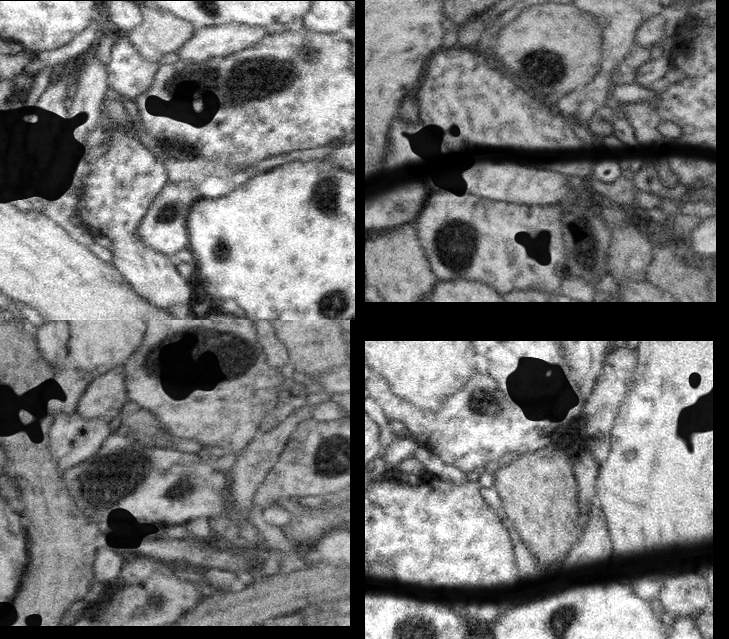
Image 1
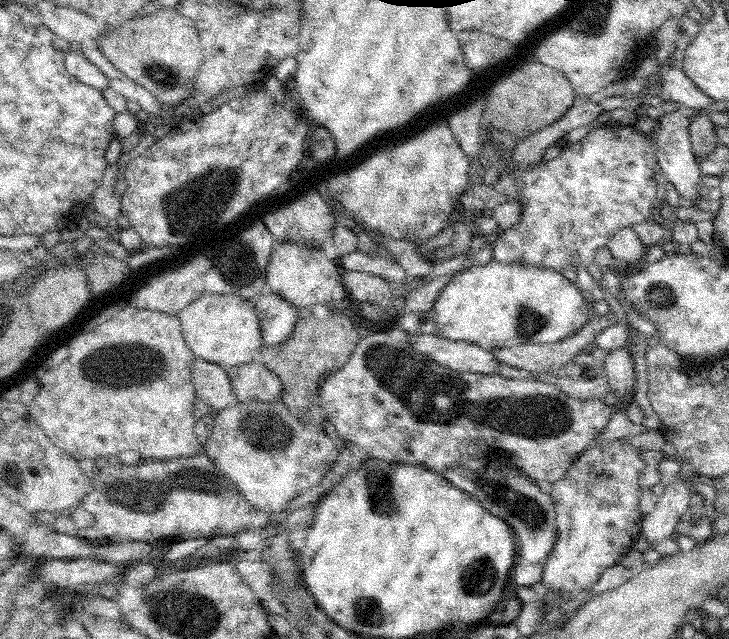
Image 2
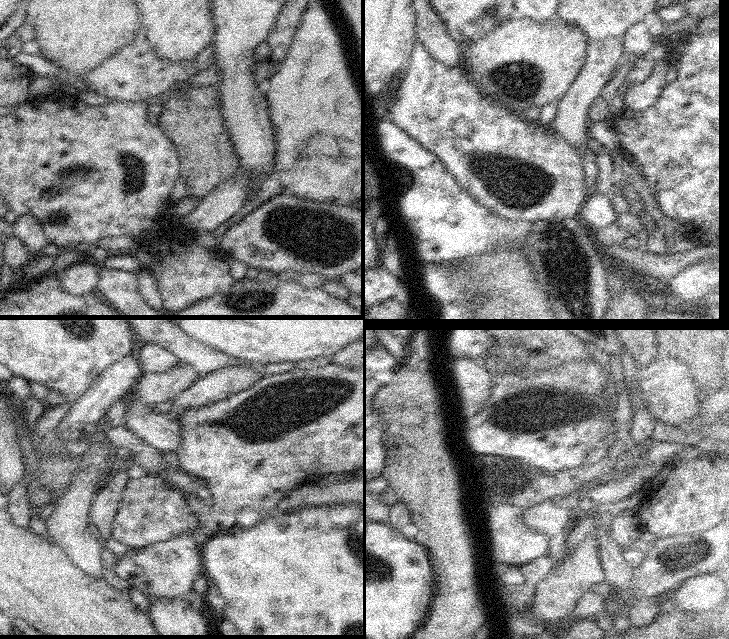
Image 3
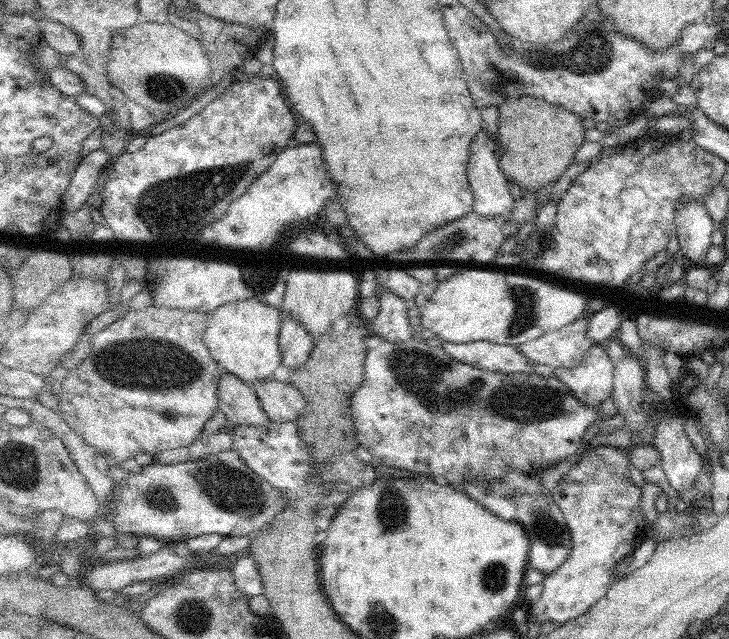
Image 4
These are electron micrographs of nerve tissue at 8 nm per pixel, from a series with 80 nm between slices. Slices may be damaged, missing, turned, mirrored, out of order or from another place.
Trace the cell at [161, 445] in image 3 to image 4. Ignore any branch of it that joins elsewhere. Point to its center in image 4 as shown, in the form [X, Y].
[593, 381]

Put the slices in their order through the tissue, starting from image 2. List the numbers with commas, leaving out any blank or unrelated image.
2, 4, 1, 3

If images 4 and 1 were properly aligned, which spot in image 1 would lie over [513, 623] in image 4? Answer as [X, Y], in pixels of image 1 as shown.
[205, 300]

